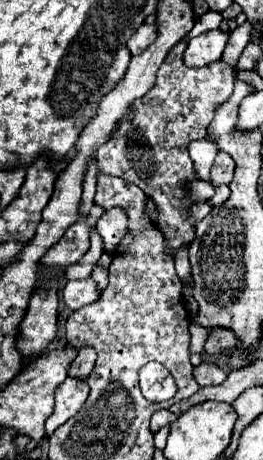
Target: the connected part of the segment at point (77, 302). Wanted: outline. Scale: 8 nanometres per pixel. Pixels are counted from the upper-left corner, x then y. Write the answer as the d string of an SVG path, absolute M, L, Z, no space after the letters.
M83 279L83 281L69 281L63 289L63 301L65 307L69 307L71 311L81 309L89 303L93 303L99 297L99 289L95 285L93 279Z

